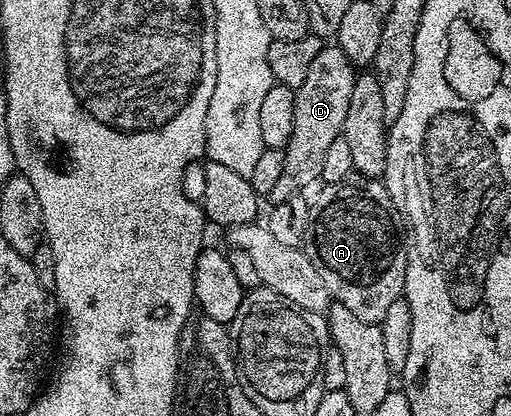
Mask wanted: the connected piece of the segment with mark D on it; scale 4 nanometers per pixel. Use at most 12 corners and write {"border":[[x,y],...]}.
{"border":[[322,46],[295,88],[295,122],[270,204],[320,180],[357,76]]}

